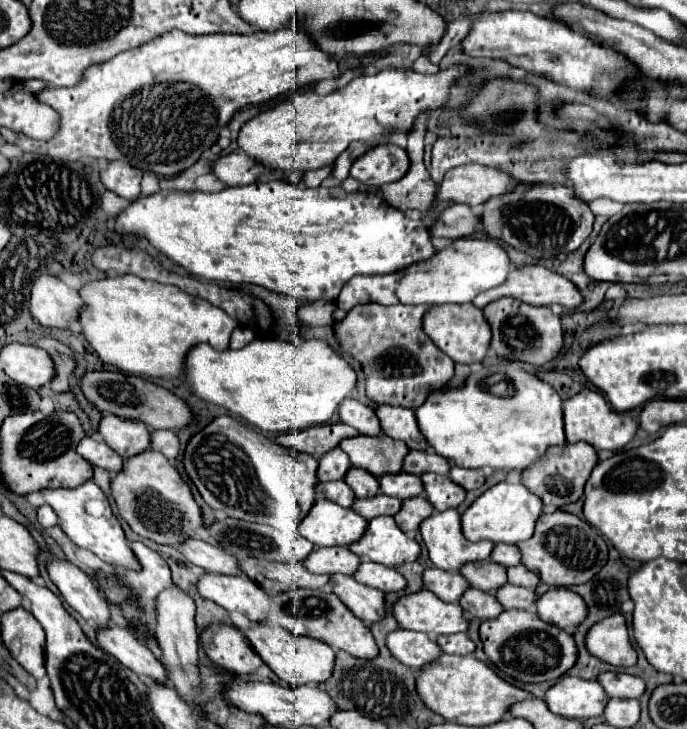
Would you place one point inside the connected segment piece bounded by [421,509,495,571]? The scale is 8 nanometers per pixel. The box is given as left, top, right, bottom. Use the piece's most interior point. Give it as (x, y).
(448, 548)

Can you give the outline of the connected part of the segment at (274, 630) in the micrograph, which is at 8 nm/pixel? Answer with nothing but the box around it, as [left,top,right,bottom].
[243,623,335,687]

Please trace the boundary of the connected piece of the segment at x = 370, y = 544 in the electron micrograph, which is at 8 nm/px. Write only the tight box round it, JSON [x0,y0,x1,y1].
[349,517,421,567]

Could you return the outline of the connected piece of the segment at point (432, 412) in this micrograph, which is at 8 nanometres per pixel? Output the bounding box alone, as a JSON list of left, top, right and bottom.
[415,361,565,471]

